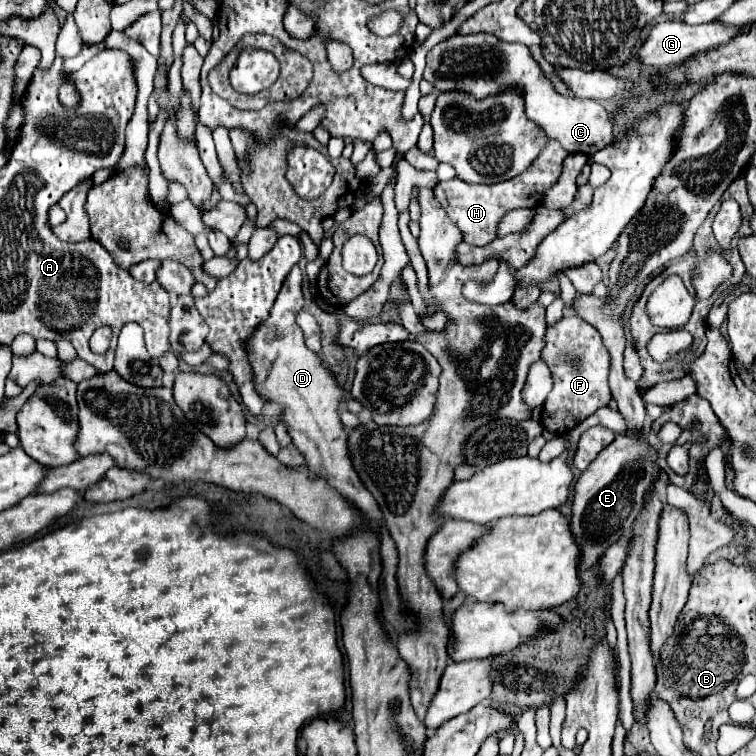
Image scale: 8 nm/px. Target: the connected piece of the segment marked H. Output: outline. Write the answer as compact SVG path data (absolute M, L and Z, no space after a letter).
M549 141L547 153L541 153L537 157L537 161L515 179L495 183L495 185L467 185L465 181L453 179L453 181L445 181L445 183L437 183L433 193L439 199L439 203L443 205L443 209L447 211L449 219L461 229L465 243L489 245L497 237L495 235L497 223L501 221L501 217L507 211L519 209L519 207L535 207L541 201L545 189L551 187L557 181L557 177L561 175L561 165L567 155L569 153L561 145L557 145L557 141Z

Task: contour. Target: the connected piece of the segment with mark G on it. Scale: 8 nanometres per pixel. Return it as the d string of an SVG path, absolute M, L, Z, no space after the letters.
M663 21L653 27L651 35L647 37L647 41L643 43L639 51L639 57L647 65L675 67L675 65L683 65L685 61L689 61L689 57L705 53L707 49L725 45L725 41L731 41L731 37L745 33L745 31L747 29L731 29L731 25L719 25L719 21L707 23L707 25L683 25L681 21Z

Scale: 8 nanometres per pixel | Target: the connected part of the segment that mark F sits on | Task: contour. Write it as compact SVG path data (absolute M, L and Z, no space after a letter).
M563 317L555 325L547 327L541 359L547 363L553 377L553 391L543 403L541 413L541 425L545 431L565 435L567 431L583 423L599 407L605 407L611 401L611 391L607 385L609 353L597 329L585 323L581 317Z

